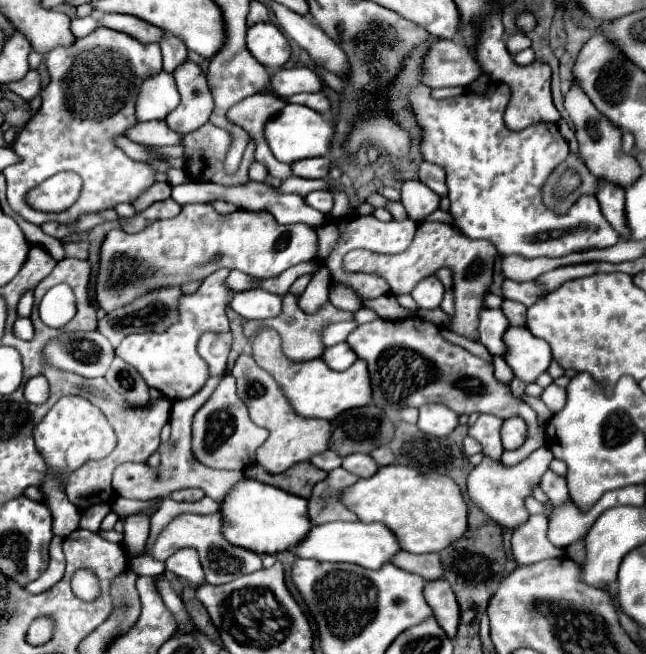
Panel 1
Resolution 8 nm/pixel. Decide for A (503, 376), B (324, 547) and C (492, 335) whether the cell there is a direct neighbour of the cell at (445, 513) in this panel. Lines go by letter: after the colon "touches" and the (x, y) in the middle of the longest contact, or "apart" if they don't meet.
A: apart
B: touches (386, 527)
C: apart

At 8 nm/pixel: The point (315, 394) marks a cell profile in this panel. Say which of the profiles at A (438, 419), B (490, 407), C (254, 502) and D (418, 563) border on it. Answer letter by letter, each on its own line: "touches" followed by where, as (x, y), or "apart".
A: apart
B: touches (368, 377)
C: apart
D: apart

